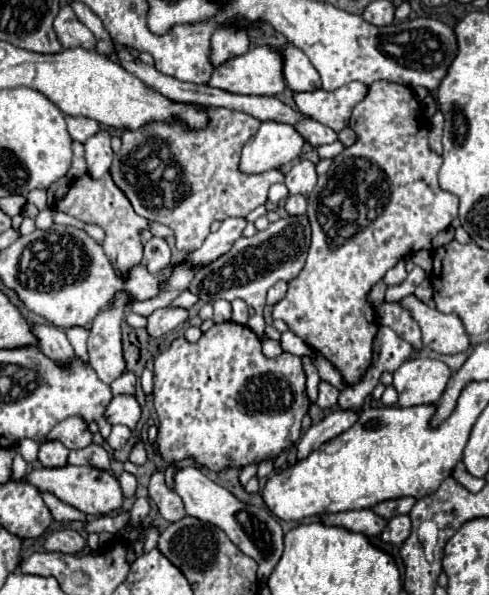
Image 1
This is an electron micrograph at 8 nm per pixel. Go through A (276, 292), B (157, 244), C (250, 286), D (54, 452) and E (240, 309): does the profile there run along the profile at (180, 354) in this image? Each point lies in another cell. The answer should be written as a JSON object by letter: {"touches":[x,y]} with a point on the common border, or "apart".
{"A":"apart","B":"apart","C":{"touches":[254,332]},"D":"apart","E":{"touches":[237,323]}}

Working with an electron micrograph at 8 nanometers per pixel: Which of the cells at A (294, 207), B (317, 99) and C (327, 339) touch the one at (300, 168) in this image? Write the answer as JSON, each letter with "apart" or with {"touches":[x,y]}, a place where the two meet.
{"A":{"touches":[299,193]},"B":"apart","C":{"touches":[314,186]}}

